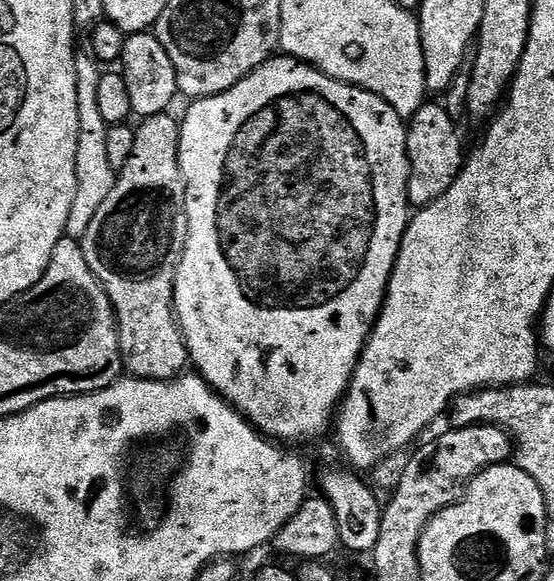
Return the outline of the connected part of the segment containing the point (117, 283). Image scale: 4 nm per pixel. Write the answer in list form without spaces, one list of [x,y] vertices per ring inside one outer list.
[[[170,112],[158,113],[152,117],[142,118],[135,129],[133,139],[133,153],[129,155],[129,161],[125,163],[123,169],[118,170],[113,191],[101,203],[97,215],[93,215],[93,223],[89,223],[89,231],[81,239],[85,263],[89,263],[89,271],[98,281],[103,284],[103,290],[109,295],[111,306],[115,312],[115,322],[119,328],[119,342],[121,343],[121,359],[123,368],[130,376],[137,379],[149,379],[150,381],[172,381],[175,377],[184,376],[188,368],[189,358],[187,355],[187,344],[183,338],[183,333],[179,329],[179,320],[175,317],[175,272],[179,266],[179,260],[183,258],[183,248],[187,238],[187,188],[185,179],[181,175],[179,166],[179,127],[180,122],[171,118]]]

